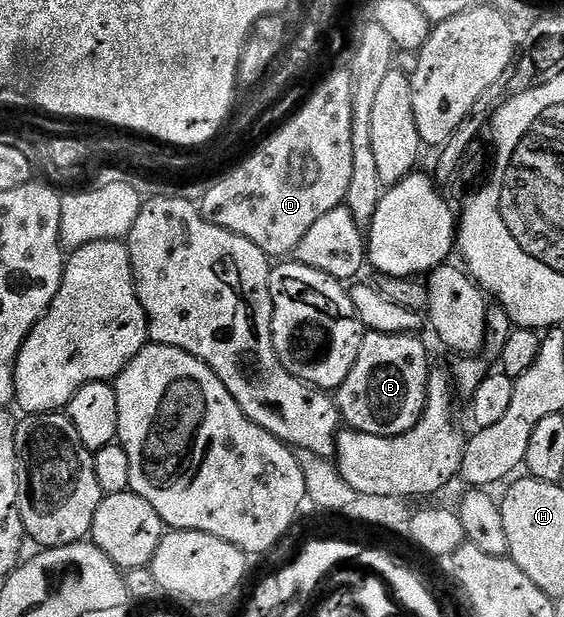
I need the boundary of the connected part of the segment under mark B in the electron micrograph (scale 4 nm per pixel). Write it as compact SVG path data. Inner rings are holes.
M368 331L365 334L362 349L358 349L358 361L354 361L354 369L350 369L350 377L346 377L346 381L342 381L342 385L334 392L336 408L340 411L341 420L351 430L382 437L394 437L418 425L418 421L424 415L424 406L428 400L428 372L430 370L428 351L424 348L420 337L416 333L399 335L398 333Z

